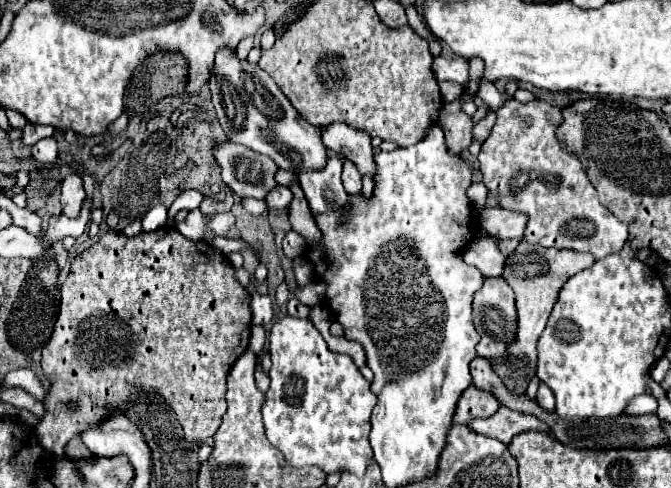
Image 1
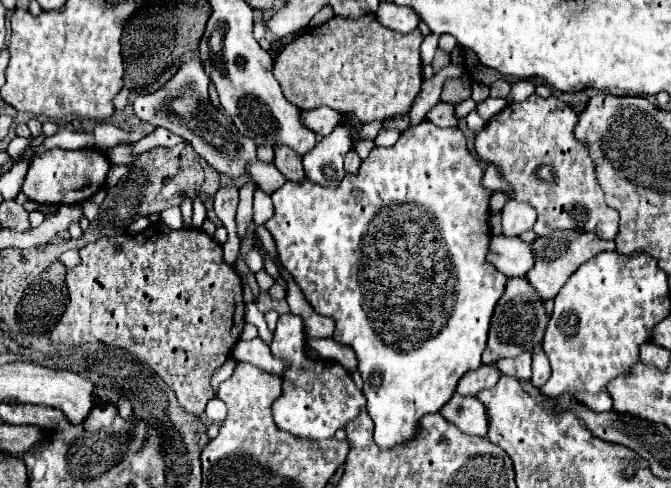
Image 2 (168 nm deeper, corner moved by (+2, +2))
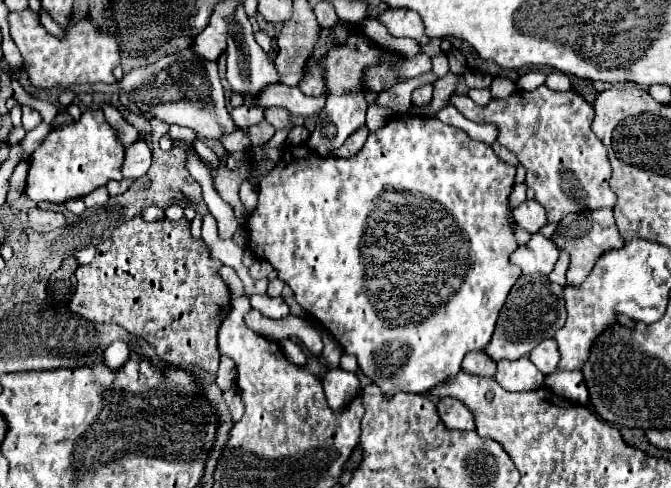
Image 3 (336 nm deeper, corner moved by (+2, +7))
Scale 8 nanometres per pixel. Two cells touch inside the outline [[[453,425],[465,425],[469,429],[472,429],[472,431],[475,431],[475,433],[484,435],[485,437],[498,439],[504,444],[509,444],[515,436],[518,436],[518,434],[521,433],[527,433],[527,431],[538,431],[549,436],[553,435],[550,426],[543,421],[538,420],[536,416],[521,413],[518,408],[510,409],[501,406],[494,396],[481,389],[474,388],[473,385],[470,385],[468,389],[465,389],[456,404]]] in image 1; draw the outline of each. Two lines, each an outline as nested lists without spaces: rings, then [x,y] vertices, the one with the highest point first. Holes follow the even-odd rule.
[[[470,385],[465,389],[456,404],[453,425],[468,426],[474,419],[487,419],[498,412],[501,404],[498,400],[481,389]]]
[[[500,406],[498,412],[487,419],[474,419],[467,426],[475,433],[498,439],[504,444],[509,444],[515,436],[527,431],[538,431],[549,436],[553,435],[552,429],[546,423],[538,420],[536,416],[519,412],[518,408],[510,409]]]

